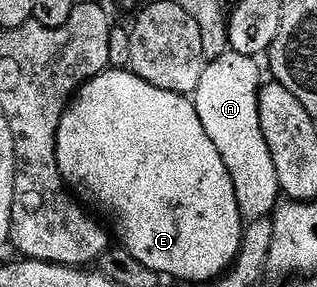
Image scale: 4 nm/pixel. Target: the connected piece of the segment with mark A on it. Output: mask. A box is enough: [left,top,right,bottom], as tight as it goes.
[195,50,283,221]

